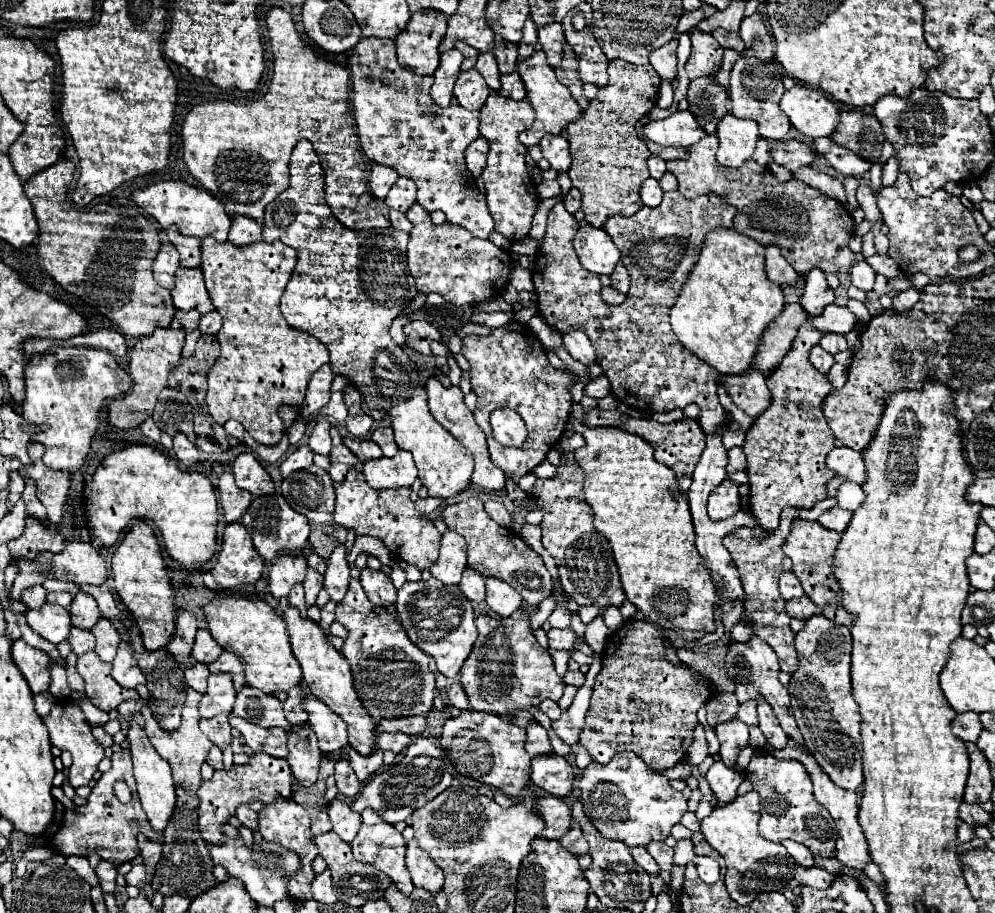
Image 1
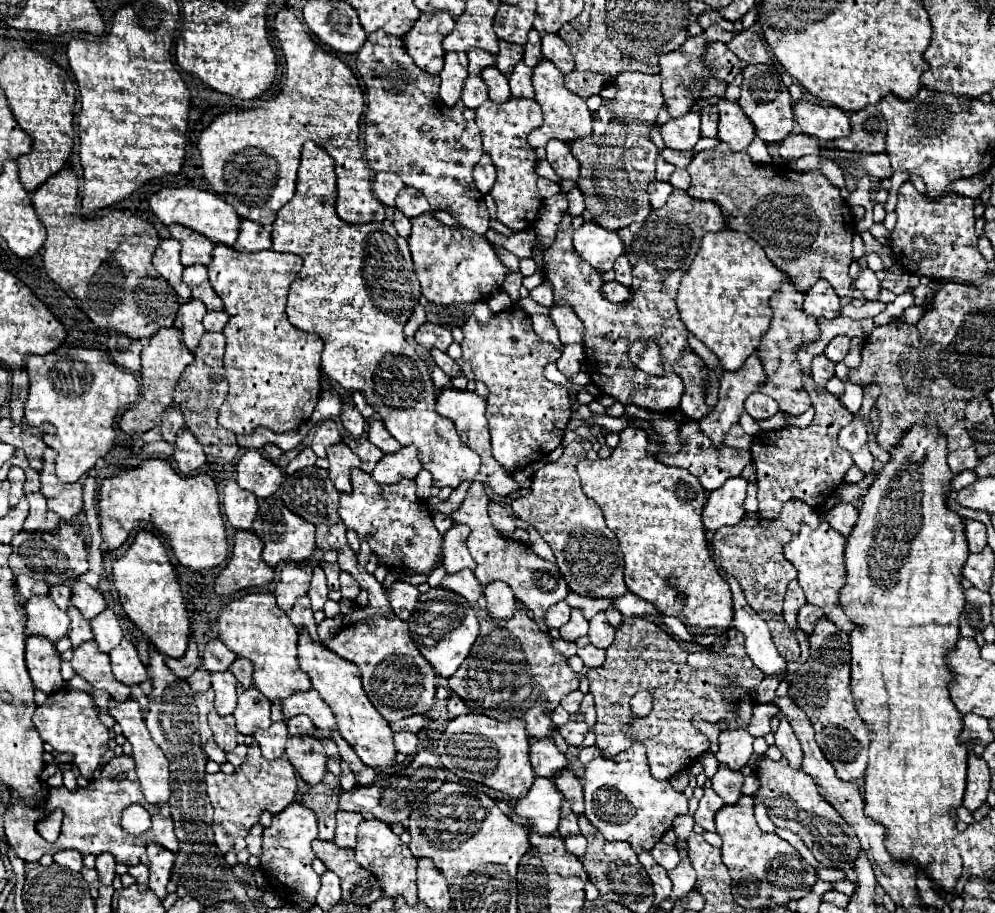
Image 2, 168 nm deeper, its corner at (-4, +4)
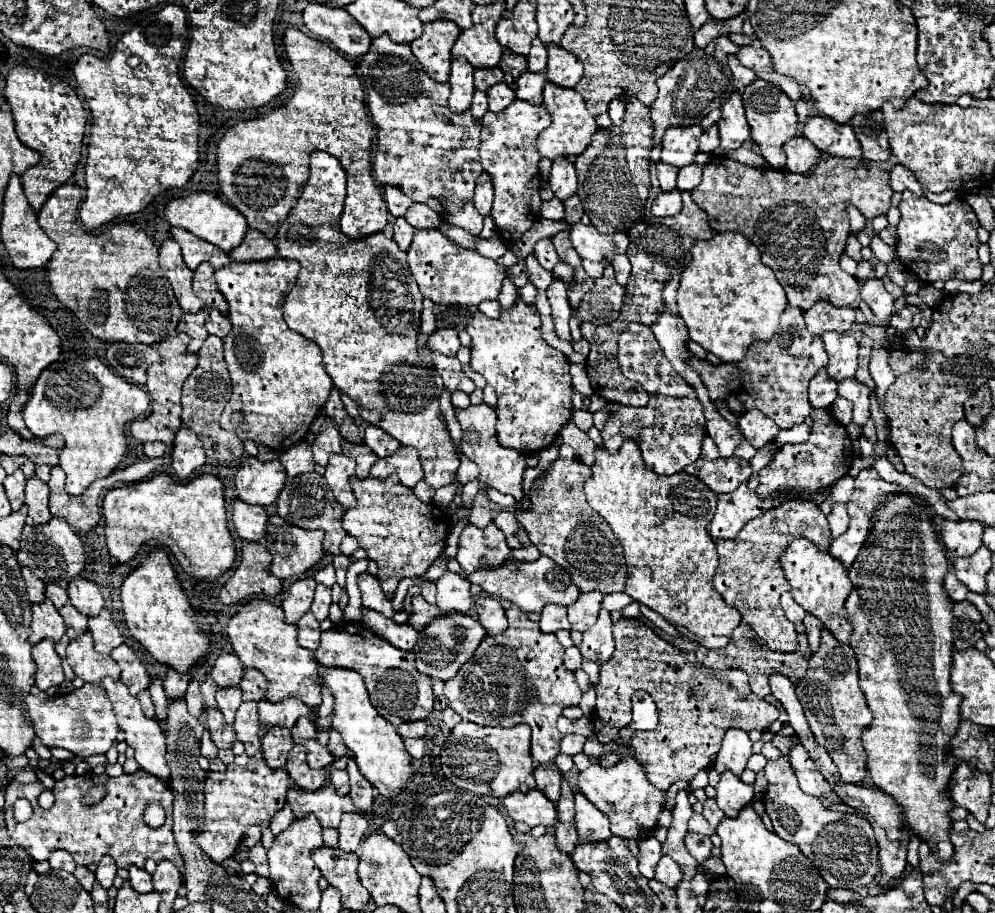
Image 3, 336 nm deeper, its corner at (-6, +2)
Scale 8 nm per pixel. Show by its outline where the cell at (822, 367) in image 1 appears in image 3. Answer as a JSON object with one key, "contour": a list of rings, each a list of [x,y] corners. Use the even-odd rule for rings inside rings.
{"contour":[[[820,370],[812,382],[810,382],[810,404],[812,408],[830,408],[830,404],[838,398],[836,394],[836,382],[826,374],[826,370]]]}

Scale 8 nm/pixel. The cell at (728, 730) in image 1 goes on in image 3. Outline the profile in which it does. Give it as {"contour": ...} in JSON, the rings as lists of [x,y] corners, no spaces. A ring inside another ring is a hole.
{"contour":[[[728,730],[722,748],[718,752],[718,758],[714,762],[714,770],[732,772],[734,776],[740,776],[746,768],[748,758],[752,756],[752,742],[744,730]]]}

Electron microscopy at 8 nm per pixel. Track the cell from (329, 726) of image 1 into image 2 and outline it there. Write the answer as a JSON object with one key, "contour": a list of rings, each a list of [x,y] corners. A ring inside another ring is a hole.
{"contour":[[[316,690],[294,692],[292,696],[288,696],[282,702],[282,712],[284,712],[286,720],[292,716],[298,716],[298,714],[310,716],[318,728],[318,734],[322,734],[324,738],[332,738],[332,734],[338,732],[336,716],[332,714],[328,704],[320,698],[320,694]]]}

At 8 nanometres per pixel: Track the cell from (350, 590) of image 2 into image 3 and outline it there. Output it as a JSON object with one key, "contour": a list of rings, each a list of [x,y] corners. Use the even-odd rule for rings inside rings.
{"contour":[[[364,572],[358,576],[358,586],[360,586],[360,592],[362,592],[362,604],[364,608],[368,610],[376,610],[380,614],[384,614],[386,618],[392,618],[394,616],[394,610],[392,610],[392,600],[388,600],[380,588],[380,582],[376,576]]]}

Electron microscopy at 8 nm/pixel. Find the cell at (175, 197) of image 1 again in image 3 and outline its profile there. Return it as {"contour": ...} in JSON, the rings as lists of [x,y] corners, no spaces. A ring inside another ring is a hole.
{"contour":[[[198,192],[198,194],[188,194],[186,198],[176,198],[166,206],[166,220],[170,226],[184,228],[192,232],[194,236],[218,246],[224,252],[230,252],[232,248],[240,246],[248,232],[248,224],[244,214],[240,214],[236,208],[228,206],[220,198],[208,194],[208,192]]]}

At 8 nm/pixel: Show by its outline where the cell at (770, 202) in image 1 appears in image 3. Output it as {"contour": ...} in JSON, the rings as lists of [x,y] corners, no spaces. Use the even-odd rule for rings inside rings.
{"contour":[[[714,156],[704,166],[702,182],[692,190],[692,200],[708,214],[708,224],[714,232],[738,230],[748,240],[752,240],[760,254],[762,262],[770,266],[782,286],[792,286],[794,290],[808,290],[808,294],[786,294],[790,306],[798,306],[802,310],[814,306],[816,302],[830,302],[832,306],[848,306],[860,294],[860,284],[850,274],[840,268],[840,256],[846,246],[846,238],[850,234],[846,204],[856,206],[866,220],[872,220],[880,214],[886,214],[890,208],[890,198],[894,190],[890,188],[890,172],[882,170],[874,162],[862,162],[862,158],[820,158],[812,176],[792,174],[788,170],[774,168],[750,168],[728,156]],[[864,164],[868,168],[868,176],[862,180],[856,176],[856,168]]]}

